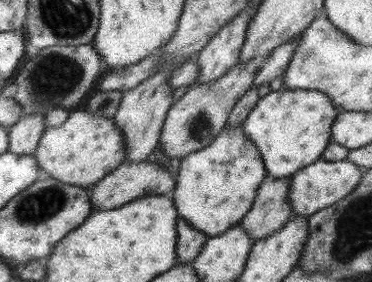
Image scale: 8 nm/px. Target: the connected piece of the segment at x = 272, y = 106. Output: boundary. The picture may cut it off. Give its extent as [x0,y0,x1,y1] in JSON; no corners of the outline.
[241,87,340,179]

